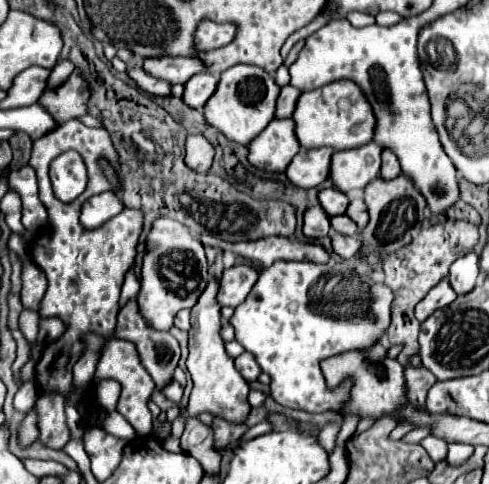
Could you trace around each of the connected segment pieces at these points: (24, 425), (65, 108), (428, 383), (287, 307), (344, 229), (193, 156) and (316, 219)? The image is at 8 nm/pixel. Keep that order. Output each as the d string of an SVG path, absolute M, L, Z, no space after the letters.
M35 407L27 411L25 419L19 423L17 427L17 441L19 441L19 447L29 447L33 445L35 441L39 441L39 417L35 413Z
M73 71L65 83L59 87L49 87L41 99L39 105L45 107L45 111L55 119L57 125L69 119L79 119L87 113L87 101L89 101L89 83L85 83L85 77L81 71Z
M407 367L405 369L405 397L413 405L425 405L427 391L435 383L435 375L425 367Z
M281 259L273 263L273 267L265 267L261 271L249 297L235 309L231 325L235 327L237 341L253 353L261 369L271 375L271 395L279 405L309 413L341 413L349 403L353 379L345 379L337 385L337 389L329 389L321 373L321 361L345 351L369 351L373 343L387 335L391 323L391 303L393 291L387 285L377 285L371 273L363 267L357 269L341 261L309 263Z
M347 215L331 217L331 227L333 227L337 233L343 233L343 235L353 235L353 233L357 231L357 225L355 225Z
M189 135L185 163L193 171L203 171L203 173L209 171L211 163L213 163L213 157L215 157L213 143L209 143L203 135Z
M321 205L307 207L303 215L303 233L307 237L325 237L329 233L329 215L325 215L325 209Z

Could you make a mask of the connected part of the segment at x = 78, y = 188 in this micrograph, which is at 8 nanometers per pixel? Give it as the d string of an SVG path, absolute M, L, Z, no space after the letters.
M67 151L51 163L49 169L53 193L59 201L71 203L87 187L87 167L75 151Z

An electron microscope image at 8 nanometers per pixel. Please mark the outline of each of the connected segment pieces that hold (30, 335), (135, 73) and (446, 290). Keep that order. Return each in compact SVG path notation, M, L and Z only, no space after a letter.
M23 309L21 315L19 315L19 329L25 335L29 347L33 347L37 343L37 333L39 333L39 315L37 315L37 311Z
M131 67L127 71L127 75L137 83L139 89L143 89L145 93L149 95L155 95L155 97L167 97L171 95L171 83L163 81L163 79L155 79L153 75L149 75L143 67Z
M443 279L437 287L433 287L433 289L425 295L423 301L417 303L417 307L415 307L415 317L417 317L419 321L425 321L429 315L433 315L433 311L443 309L443 307L447 307L449 303L453 303L455 297L457 297L457 295L455 295L455 291L451 289L449 281Z

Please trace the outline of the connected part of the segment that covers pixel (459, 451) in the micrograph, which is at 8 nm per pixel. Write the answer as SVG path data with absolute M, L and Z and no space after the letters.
M451 443L449 445L449 455L447 455L447 461L449 463L463 463L469 455L471 455L471 445L463 445L463 443Z

